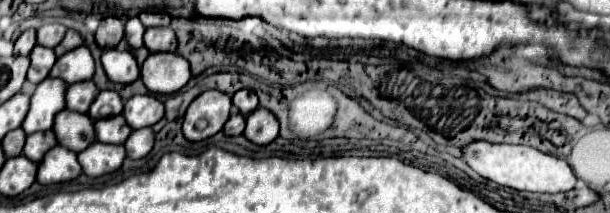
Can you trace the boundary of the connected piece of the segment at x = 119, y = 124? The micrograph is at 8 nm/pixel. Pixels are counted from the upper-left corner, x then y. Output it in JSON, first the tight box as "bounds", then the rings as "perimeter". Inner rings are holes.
{"bounds":[94,116,132,144],"perimeter":[[[110,116],[94,122],[94,134],[98,142],[106,144],[124,144],[124,140],[130,136],[132,128],[126,124],[122,116]]]}

